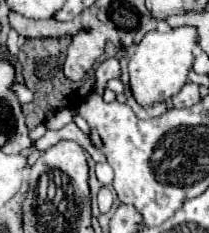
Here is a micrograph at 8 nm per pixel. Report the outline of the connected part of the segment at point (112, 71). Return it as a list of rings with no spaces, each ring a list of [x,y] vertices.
[[[111,57],[111,59],[105,59],[99,67],[97,67],[97,81],[95,81],[95,91],[103,93],[105,91],[105,83],[113,77],[119,77],[121,75],[121,67],[119,67],[119,59],[117,57]]]

